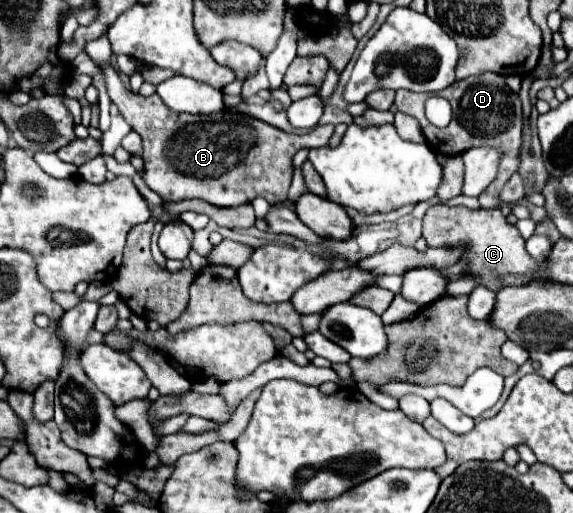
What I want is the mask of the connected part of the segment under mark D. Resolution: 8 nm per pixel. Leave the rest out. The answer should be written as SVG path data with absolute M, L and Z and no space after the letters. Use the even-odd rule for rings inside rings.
M482 73L478 77L466 77L462 81L454 81L454 85L442 89L442 93L440 93L440 97L444 97L452 105L452 111L454 111L452 123L444 129L438 129L432 123L428 123L428 119L424 115L424 103L428 97L432 97L432 95L430 93L410 93L406 89L400 89L400 91L396 91L394 103L396 103L398 111L412 115L420 121L426 143L434 153L458 155L470 147L482 147L482 145L494 145L500 151L504 151L504 159L500 161L498 177L478 197L480 207L484 207L484 209L500 207L502 205L502 199L500 199L502 187L512 177L512 173L518 171L518 163L520 163L518 161L518 151L520 151L520 143L522 143L520 97L504 83L504 77L498 73Z

